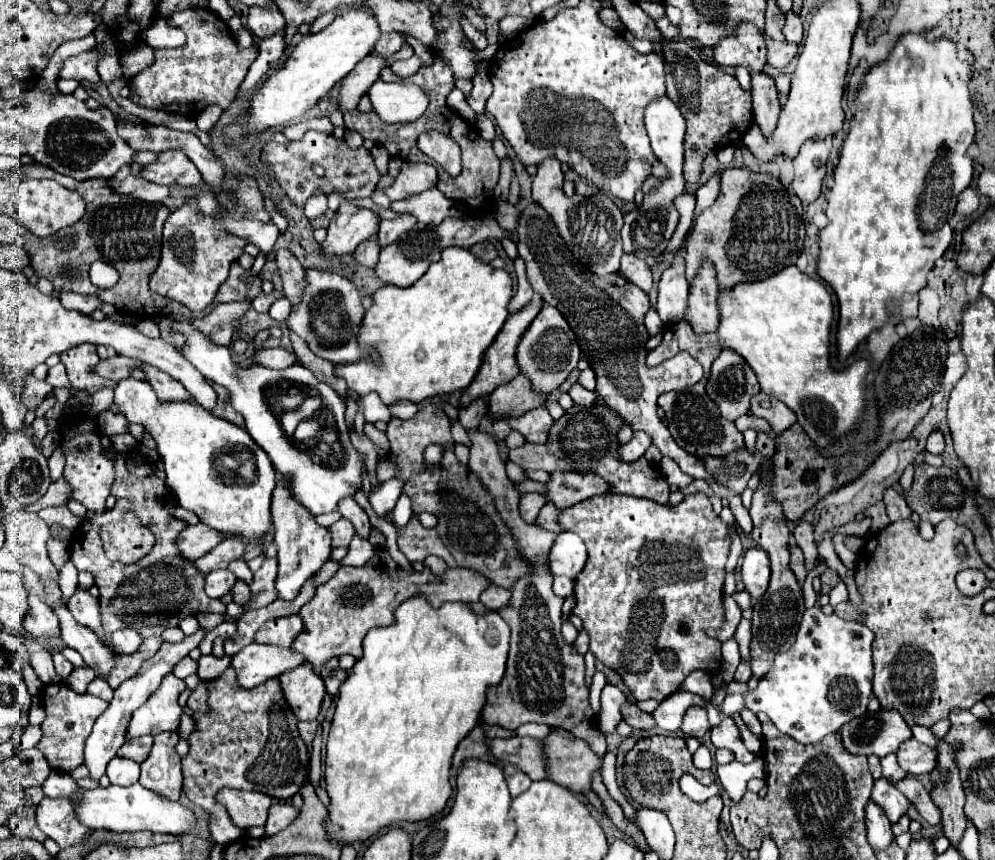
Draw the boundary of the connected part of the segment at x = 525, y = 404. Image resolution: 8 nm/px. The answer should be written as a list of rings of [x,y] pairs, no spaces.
[[[519,374],[513,378],[513,382],[507,382],[499,386],[491,398],[489,398],[489,412],[493,418],[499,416],[521,416],[523,412],[543,406],[547,402],[547,394],[541,394],[531,388],[531,382],[525,374]]]

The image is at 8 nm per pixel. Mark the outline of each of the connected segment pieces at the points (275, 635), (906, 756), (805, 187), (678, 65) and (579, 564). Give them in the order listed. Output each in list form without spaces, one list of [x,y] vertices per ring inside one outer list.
[[[293,614],[287,618],[277,618],[277,620],[271,620],[265,626],[261,626],[255,642],[289,648],[293,644],[293,640],[297,638],[297,634],[301,634],[301,630],[303,630],[303,618],[299,614]]]
[[[915,738],[901,744],[897,758],[899,758],[899,766],[913,776],[933,772],[933,768],[937,766],[937,752],[927,744],[917,742]]]
[[[809,138],[801,146],[801,152],[793,158],[795,178],[791,182],[791,188],[801,200],[813,202],[821,194],[821,184],[827,172],[827,158],[829,146],[821,138]]]
[[[675,42],[673,48],[663,48],[665,54],[665,82],[667,96],[679,106],[683,118],[687,120],[685,134],[685,166],[683,176],[689,184],[695,184],[701,174],[703,158],[717,148],[735,144],[753,124],[751,94],[743,92],[737,78],[723,72],[721,68],[705,62],[695,48],[685,42]]]
[[[561,532],[549,556],[553,564],[553,574],[563,574],[575,580],[587,562],[587,548],[575,532]]]

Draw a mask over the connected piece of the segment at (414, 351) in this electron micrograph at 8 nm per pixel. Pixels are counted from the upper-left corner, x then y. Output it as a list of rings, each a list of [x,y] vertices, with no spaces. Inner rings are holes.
[[[447,248],[443,250],[441,260],[429,266],[429,270],[413,286],[399,288],[387,284],[375,292],[375,302],[363,318],[361,342],[377,346],[383,366],[361,366],[361,362],[345,364],[337,366],[337,376],[345,378],[349,390],[357,392],[359,396],[377,392],[387,406],[399,400],[421,402],[431,396],[443,396],[455,390],[465,390],[473,382],[483,362],[485,350],[491,346],[503,322],[507,320],[507,306],[511,298],[513,280],[509,272],[477,260],[477,256],[467,248]]]

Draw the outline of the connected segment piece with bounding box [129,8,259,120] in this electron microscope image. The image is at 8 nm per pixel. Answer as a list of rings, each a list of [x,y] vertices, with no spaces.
[[[185,8],[181,12],[173,12],[169,16],[169,24],[187,34],[185,46],[175,50],[155,50],[153,66],[141,70],[129,80],[129,100],[145,108],[181,114],[191,120],[213,104],[227,110],[259,50],[255,46],[239,48],[231,38],[227,24],[209,8]]]

